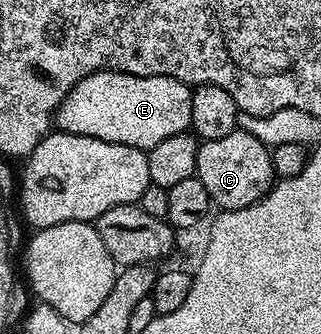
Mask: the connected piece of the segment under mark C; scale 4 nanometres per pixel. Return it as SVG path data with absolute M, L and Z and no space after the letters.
M232 130L219 140L204 140L197 148L196 178L207 188L207 196L214 207L238 210L255 204L274 184L270 147L263 145L251 132Z

